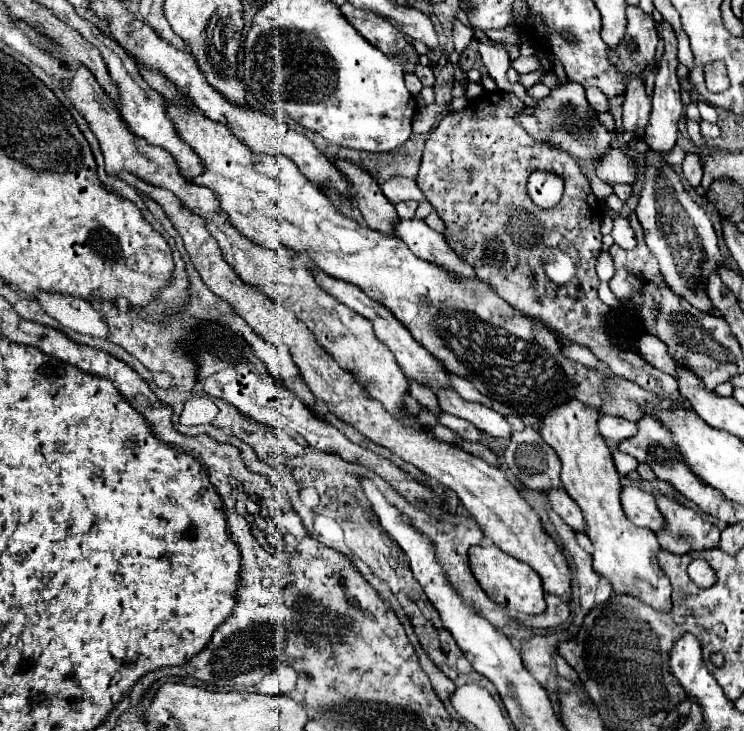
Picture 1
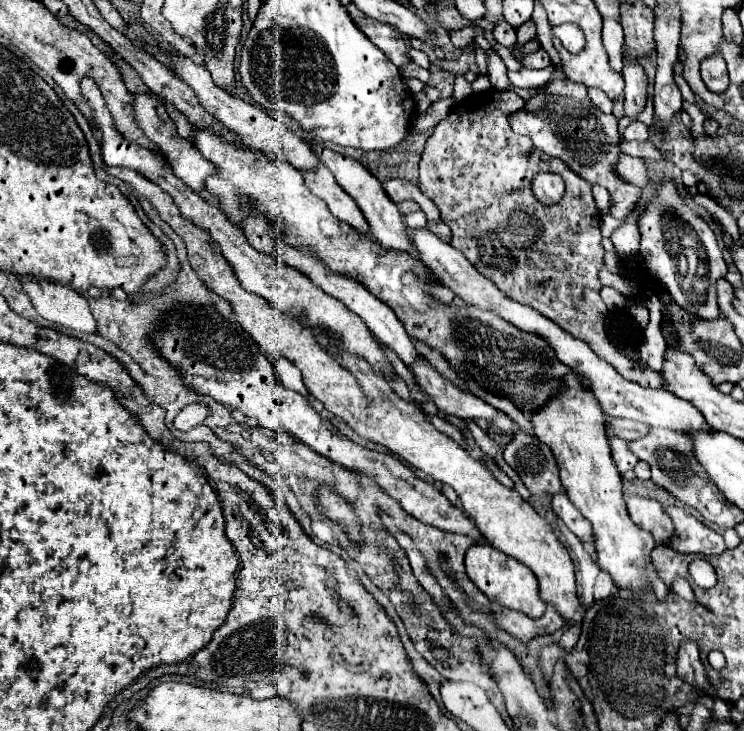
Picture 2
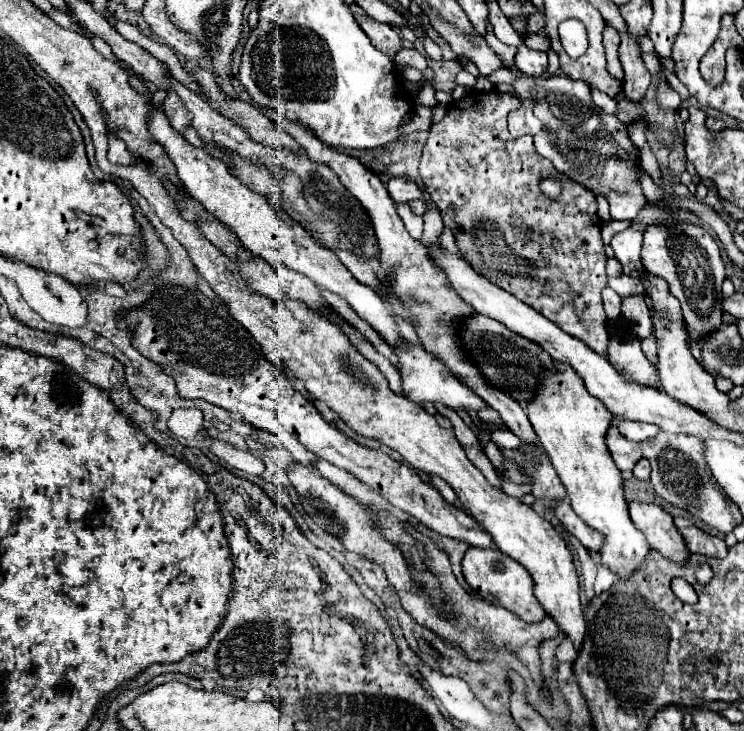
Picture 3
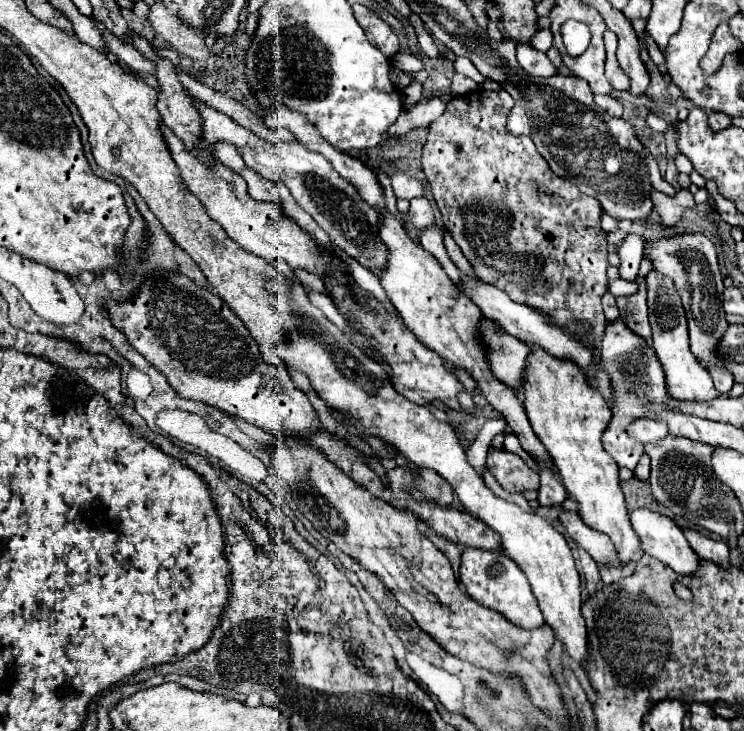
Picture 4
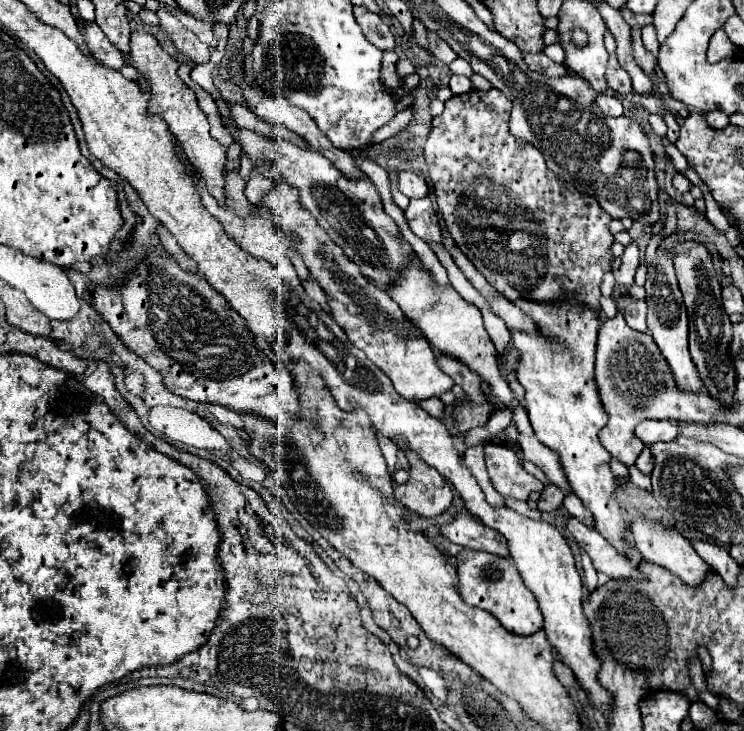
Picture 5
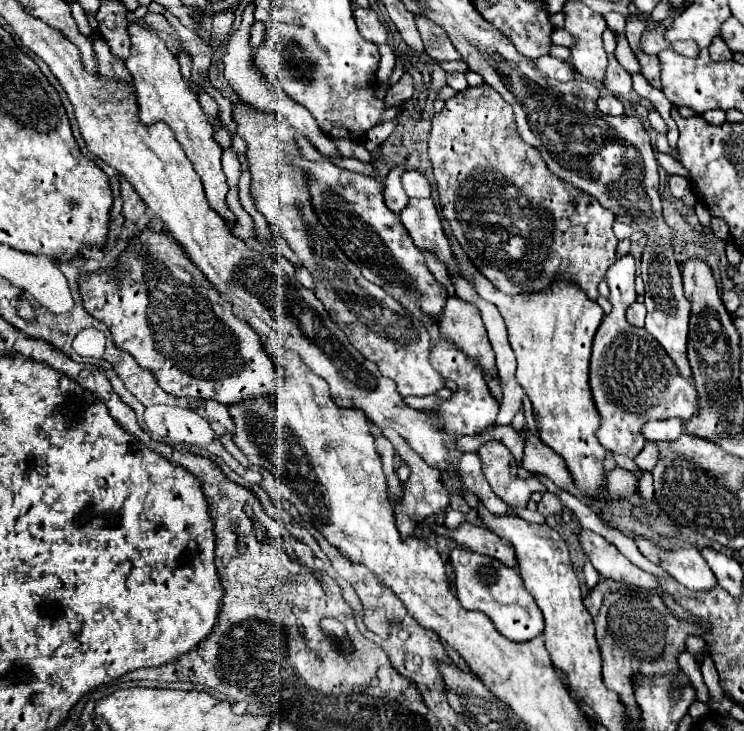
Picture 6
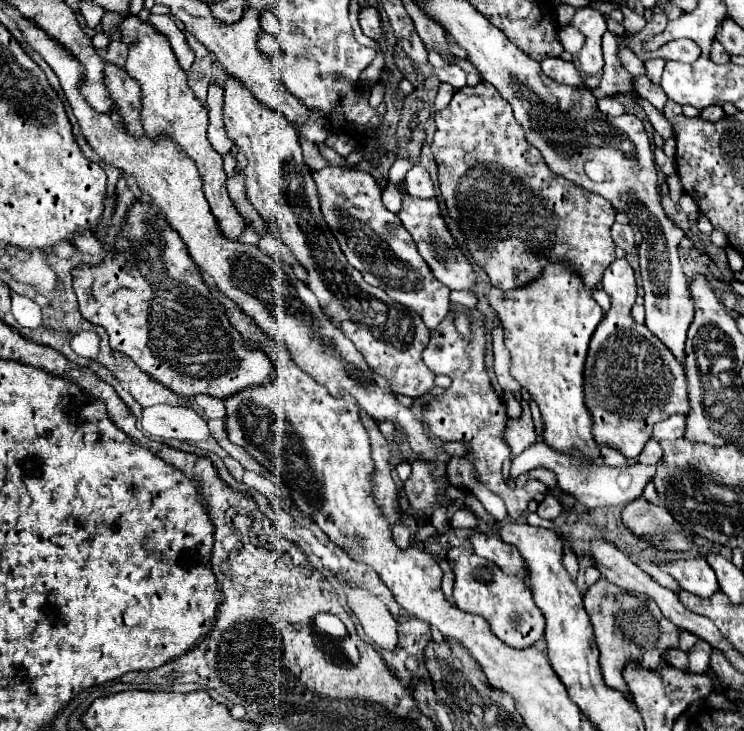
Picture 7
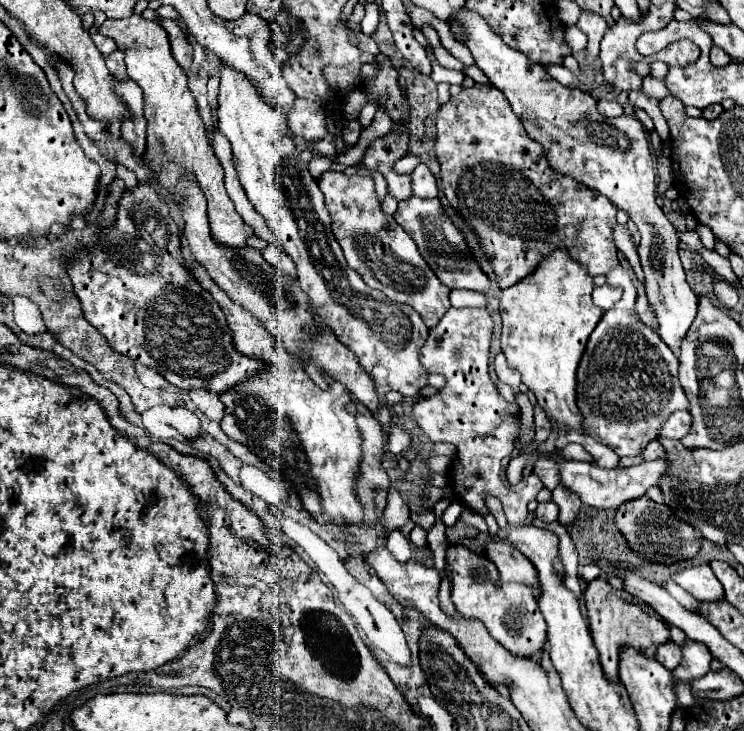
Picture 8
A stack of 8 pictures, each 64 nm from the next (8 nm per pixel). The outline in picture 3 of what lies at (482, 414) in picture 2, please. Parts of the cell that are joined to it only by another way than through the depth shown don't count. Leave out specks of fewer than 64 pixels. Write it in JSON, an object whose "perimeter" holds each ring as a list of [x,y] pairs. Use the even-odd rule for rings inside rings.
{"perimeter":[[[408,344],[406,352],[396,348],[396,354],[400,360],[402,388],[404,388],[404,394],[412,402],[416,402],[416,404],[434,402],[434,404],[448,406],[452,410],[474,410],[474,412],[478,412],[478,408],[486,406],[484,400],[480,400],[474,392],[468,392],[468,388],[464,388],[464,384],[460,384],[454,376],[450,376],[448,368],[444,368],[444,364],[440,364],[440,360],[434,358],[430,352],[426,352],[422,346]]]}

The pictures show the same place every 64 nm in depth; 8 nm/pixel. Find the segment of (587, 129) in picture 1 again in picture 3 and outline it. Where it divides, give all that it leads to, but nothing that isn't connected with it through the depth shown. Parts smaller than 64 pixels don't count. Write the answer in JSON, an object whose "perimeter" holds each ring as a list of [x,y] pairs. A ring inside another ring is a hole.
{"perimeter":[[[554,74],[548,80],[520,78],[512,86],[516,96],[520,96],[522,106],[508,114],[510,134],[516,138],[530,134],[536,150],[552,160],[562,174],[608,198],[610,216],[614,220],[634,220],[636,212],[646,204],[646,196],[636,180],[640,158],[628,140],[626,124],[616,116],[600,112],[600,108],[592,104],[588,84],[564,74]]]}

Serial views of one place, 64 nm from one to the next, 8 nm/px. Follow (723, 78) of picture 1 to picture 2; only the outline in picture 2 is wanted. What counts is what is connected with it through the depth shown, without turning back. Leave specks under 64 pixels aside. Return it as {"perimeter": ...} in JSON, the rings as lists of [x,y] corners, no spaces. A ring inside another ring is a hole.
{"perimeter":[[[710,56],[700,66],[702,80],[712,92],[724,92],[728,88],[728,72],[722,56]]]}

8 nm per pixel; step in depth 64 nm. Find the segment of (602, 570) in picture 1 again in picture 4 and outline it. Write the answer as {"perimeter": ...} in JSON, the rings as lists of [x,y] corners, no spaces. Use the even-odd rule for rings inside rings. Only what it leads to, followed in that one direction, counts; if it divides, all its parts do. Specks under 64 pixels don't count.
{"perimeter":[[[536,346],[530,348],[532,356],[528,356],[528,376],[524,382],[524,408],[528,420],[560,472],[568,496],[578,502],[578,514],[584,524],[608,534],[616,548],[620,566],[628,566],[634,554],[642,550],[642,542],[632,530],[628,518],[618,466],[602,446],[602,434],[612,420],[612,412],[606,400],[588,388],[584,372],[580,372],[576,364],[556,360]]]}

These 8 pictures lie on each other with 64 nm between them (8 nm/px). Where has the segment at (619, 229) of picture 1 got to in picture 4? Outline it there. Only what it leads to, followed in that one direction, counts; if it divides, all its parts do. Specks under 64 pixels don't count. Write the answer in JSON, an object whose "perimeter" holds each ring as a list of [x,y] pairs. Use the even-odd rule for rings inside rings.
{"perimeter":[[[628,234],[618,244],[618,256],[620,256],[620,276],[626,280],[636,280],[638,268],[642,262],[642,250],[644,250],[644,238],[638,234]]]}

